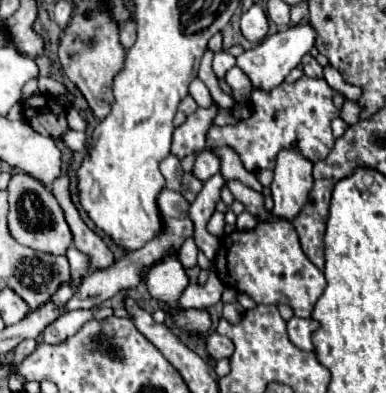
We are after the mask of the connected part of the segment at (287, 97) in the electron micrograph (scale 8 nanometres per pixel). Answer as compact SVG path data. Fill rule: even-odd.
M302 76L294 84L282 82L272 90L254 90L252 96L258 96L252 104L252 114L246 120L238 120L236 124L216 126L212 124L206 132L206 146L220 148L230 146L240 156L244 168L248 172L258 172L262 168L274 168L276 156L280 150L290 148L298 142L298 152L310 160L312 164L324 160L334 146L332 136L332 120L340 116L340 110L332 102L332 88L324 78L308 78Z

